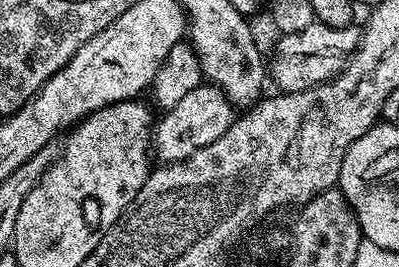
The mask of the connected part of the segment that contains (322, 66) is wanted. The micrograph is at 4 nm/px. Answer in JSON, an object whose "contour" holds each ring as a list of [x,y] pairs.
{"contour":[[[312,21],[302,32],[280,34],[276,51],[270,54],[270,78],[276,81],[276,90],[285,94],[297,94],[311,86],[321,86],[336,77],[360,47],[362,30],[353,24],[346,28],[326,28],[326,24]]]}

